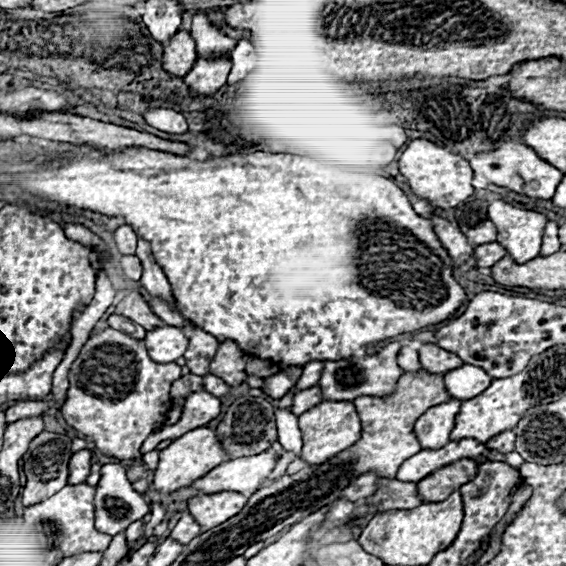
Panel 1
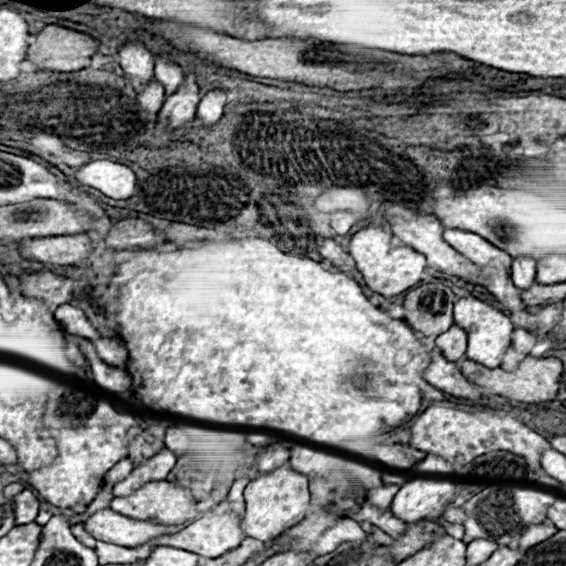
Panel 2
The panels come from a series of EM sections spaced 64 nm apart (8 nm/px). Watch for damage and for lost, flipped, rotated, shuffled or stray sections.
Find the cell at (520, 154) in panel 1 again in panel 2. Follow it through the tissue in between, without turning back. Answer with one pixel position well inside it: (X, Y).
(495, 264)

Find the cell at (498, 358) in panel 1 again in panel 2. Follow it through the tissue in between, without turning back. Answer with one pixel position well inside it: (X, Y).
(459, 437)

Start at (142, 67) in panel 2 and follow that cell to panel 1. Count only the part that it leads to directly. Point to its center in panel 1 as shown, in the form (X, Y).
(163, 17)

